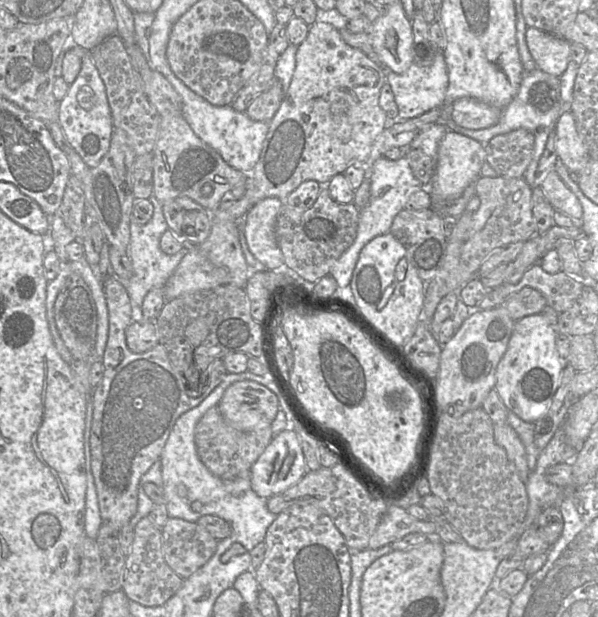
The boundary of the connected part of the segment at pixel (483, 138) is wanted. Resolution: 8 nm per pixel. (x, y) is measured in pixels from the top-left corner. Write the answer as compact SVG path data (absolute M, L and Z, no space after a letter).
M536 68L531 72L525 72L518 92L513 100L502 110L499 121L485 129L471 130L457 126L449 115L449 109L451 105L444 104L442 108L442 120L449 130L456 133L468 136L482 145L487 145L488 142L497 135L505 134L516 129L526 129L532 132L535 136L534 150L532 159L524 173L523 178L533 188L539 184L539 176L537 172L539 160L544 152L548 135L551 131L555 130L556 123L560 115L564 111L568 111L569 107L564 105L561 99L560 80L559 77L545 73L542 70Z

